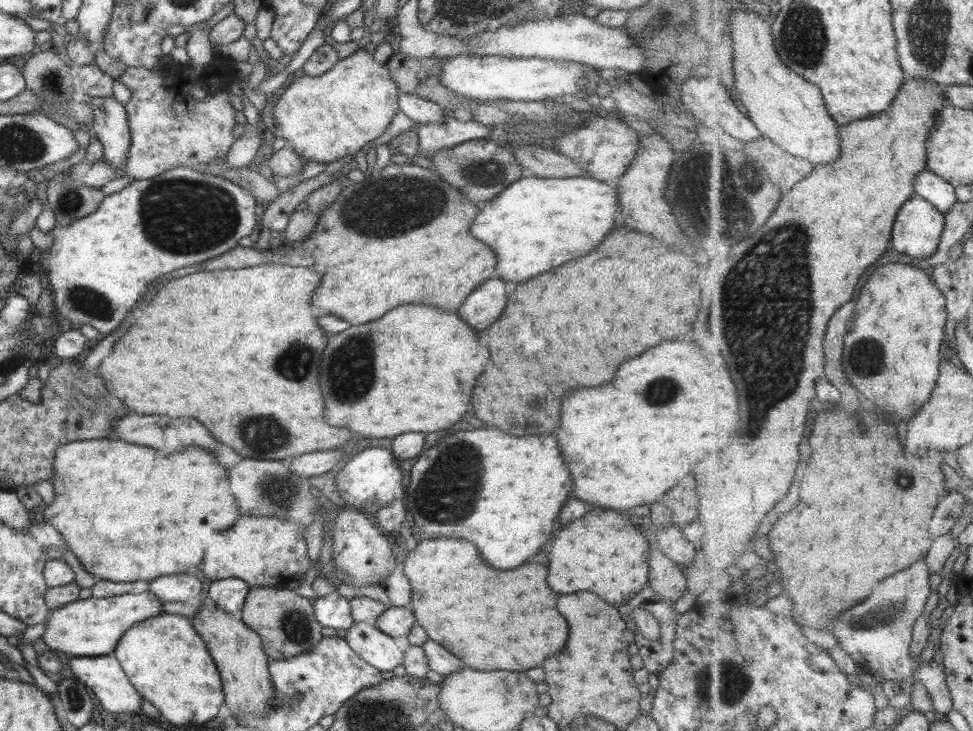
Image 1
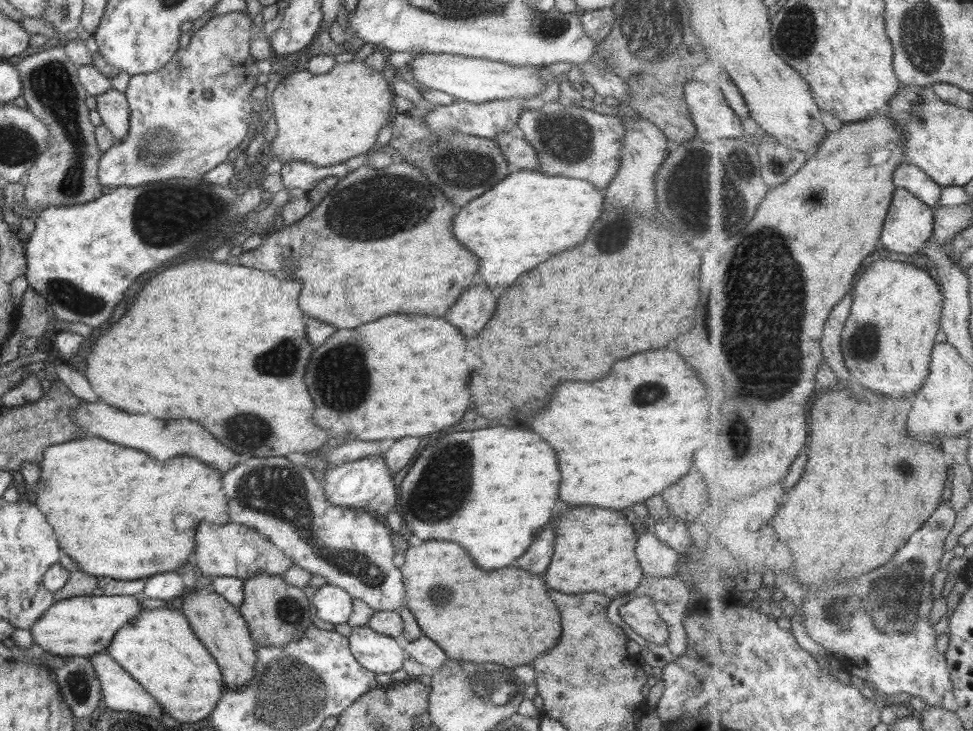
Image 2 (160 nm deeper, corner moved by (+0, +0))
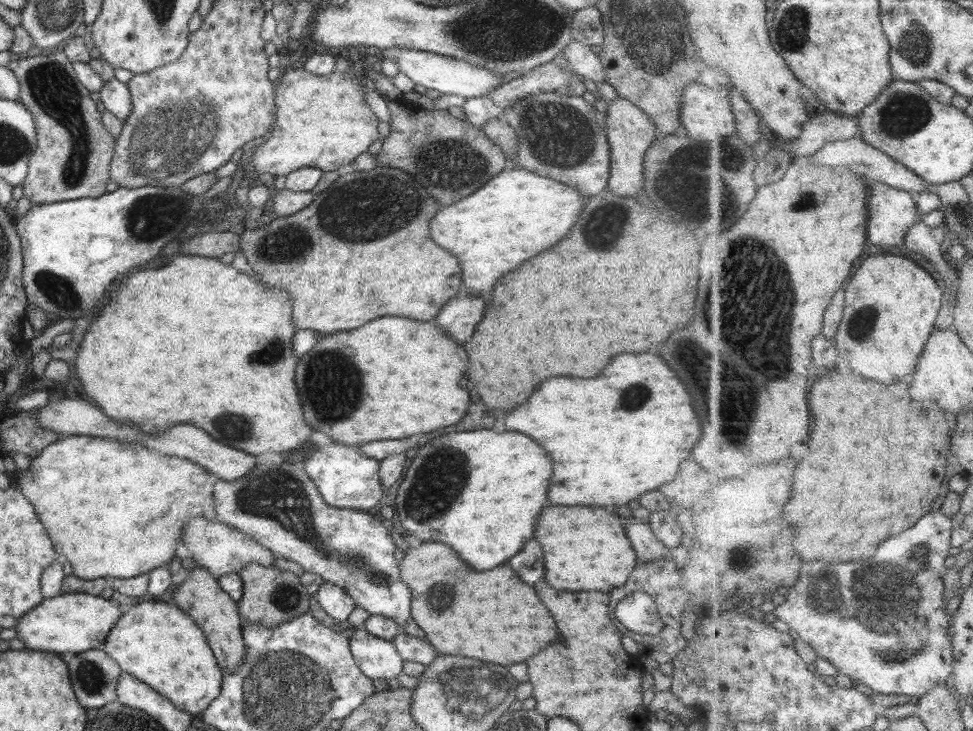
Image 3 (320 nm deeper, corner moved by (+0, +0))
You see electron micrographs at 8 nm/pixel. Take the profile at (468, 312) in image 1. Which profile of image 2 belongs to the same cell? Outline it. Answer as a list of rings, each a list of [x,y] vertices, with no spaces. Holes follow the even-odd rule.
[[[518,170],[465,204],[457,216],[453,216],[451,236],[479,258],[477,282],[459,295],[444,314],[445,320],[459,328],[465,338],[475,336],[491,318],[495,298],[519,272],[583,240],[603,208],[602,193],[584,180],[547,176],[539,170]],[[485,284],[489,290],[483,288]]]

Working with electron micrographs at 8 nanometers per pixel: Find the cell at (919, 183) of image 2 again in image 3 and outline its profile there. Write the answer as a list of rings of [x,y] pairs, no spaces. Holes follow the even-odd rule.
[[[850,138],[849,140],[835,140],[827,142],[821,150],[811,155],[812,160],[817,164],[829,166],[846,166],[853,172],[864,176],[869,183],[884,182],[898,189],[906,190],[917,196],[921,193],[928,193],[928,184],[924,178],[921,178],[916,172],[909,170],[904,164],[897,162],[881,149],[871,146],[868,142],[859,138]]]

